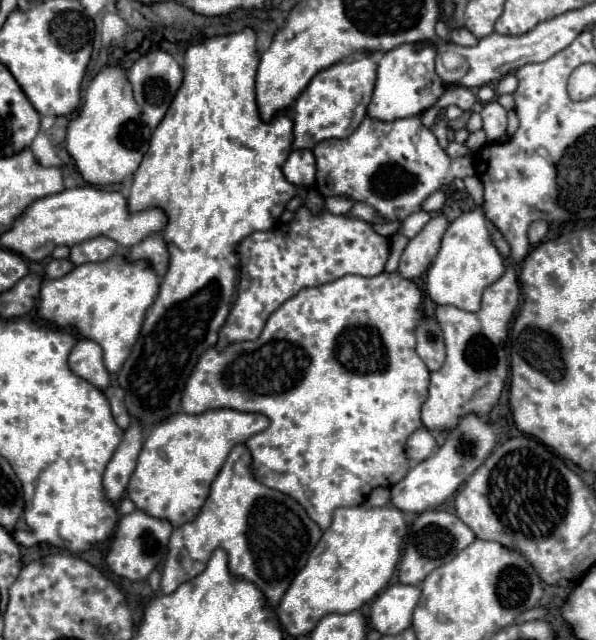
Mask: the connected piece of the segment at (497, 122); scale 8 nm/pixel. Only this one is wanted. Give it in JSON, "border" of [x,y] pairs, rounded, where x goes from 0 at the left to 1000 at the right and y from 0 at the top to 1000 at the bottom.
{"border":[[[820,159],[807,172],[810,184],[810,200],[817,206],[817,225],[837,222],[837,216],[851,206],[851,172],[834,159]]]}

